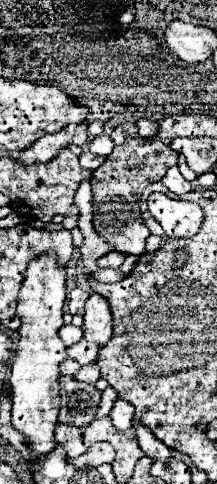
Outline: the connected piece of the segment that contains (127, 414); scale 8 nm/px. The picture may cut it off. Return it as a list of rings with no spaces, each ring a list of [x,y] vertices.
[[[116,400],[114,406],[112,406],[112,412],[110,412],[110,420],[112,420],[112,426],[118,430],[118,432],[126,432],[130,426],[132,426],[132,416],[134,416],[134,406],[128,404],[126,400]]]

